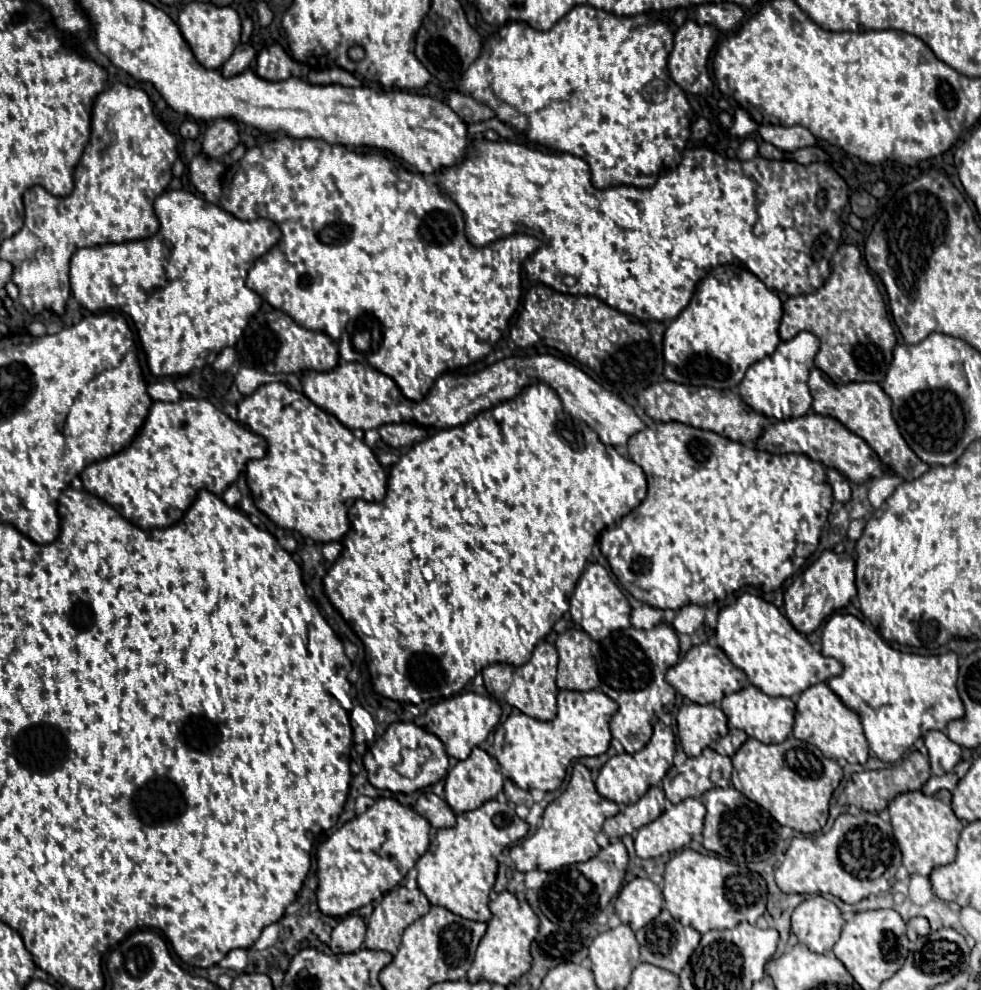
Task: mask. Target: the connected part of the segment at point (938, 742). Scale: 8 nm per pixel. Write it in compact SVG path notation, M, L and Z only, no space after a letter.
M931 731L925 735L925 747L929 749L931 771L933 775L951 773L953 767L961 761L961 747L953 743L945 733Z

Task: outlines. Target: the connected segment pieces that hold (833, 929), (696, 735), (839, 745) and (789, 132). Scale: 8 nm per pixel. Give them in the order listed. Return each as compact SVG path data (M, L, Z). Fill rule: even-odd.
M821 895L805 899L791 915L791 931L815 953L831 953L843 925L841 911Z
M683 705L677 715L677 727L683 751L691 757L699 757L705 747L729 733L727 717L715 705Z
M827 683L813 685L801 693L797 701L793 735L805 743L815 745L829 759L845 759L847 763L859 763L859 765L867 763L869 745L863 735L859 717L829 689Z
M761 125L759 135L763 141L773 143L783 153L791 153L803 147L815 147L819 145L819 139L805 127L793 125L793 127L781 127L781 125Z

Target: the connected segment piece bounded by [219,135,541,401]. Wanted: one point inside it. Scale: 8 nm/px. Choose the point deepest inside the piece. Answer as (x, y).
(374, 255)

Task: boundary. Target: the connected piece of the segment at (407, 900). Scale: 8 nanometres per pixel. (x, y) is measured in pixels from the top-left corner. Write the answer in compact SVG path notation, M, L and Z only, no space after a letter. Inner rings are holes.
M399 885L391 893L385 893L383 899L375 903L373 915L371 915L369 923L367 923L367 937L365 937L367 949L383 949L383 951L389 951L391 955L395 955L399 945L401 945L403 931L413 921L423 917L429 909L431 909L431 903L427 901L427 897L419 889L407 889L405 885Z

